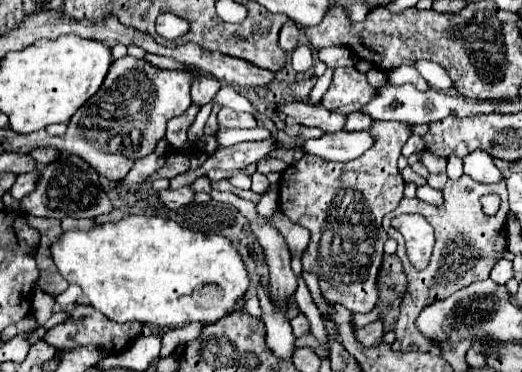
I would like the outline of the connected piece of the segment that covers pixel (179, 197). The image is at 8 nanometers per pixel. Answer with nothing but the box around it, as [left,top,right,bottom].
[159,186,195,208]

